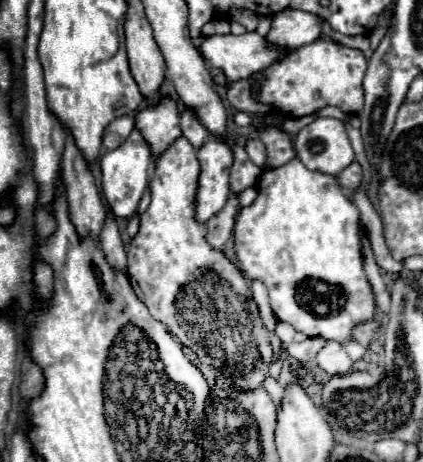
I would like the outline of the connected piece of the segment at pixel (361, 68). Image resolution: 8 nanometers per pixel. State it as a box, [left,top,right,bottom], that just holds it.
[259,37,367,117]

